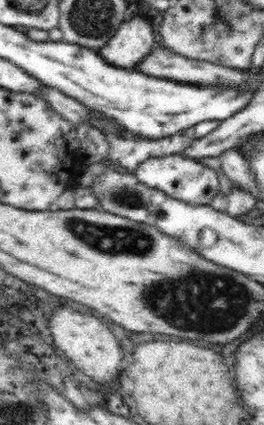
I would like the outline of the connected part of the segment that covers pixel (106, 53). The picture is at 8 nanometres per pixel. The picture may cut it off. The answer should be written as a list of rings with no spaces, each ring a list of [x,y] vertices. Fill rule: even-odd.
[[[147,16],[141,17],[123,21],[115,35],[97,49],[103,61],[126,70],[135,70],[137,65],[141,65],[143,59],[157,46],[151,22]]]

